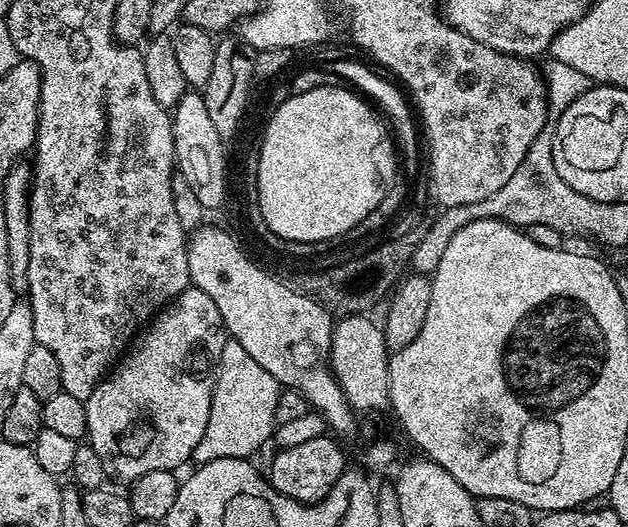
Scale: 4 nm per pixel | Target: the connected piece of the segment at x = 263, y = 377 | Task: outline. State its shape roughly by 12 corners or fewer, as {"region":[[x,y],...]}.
{"region":[[241,343],[215,370],[196,466],[254,458],[281,387]]}

